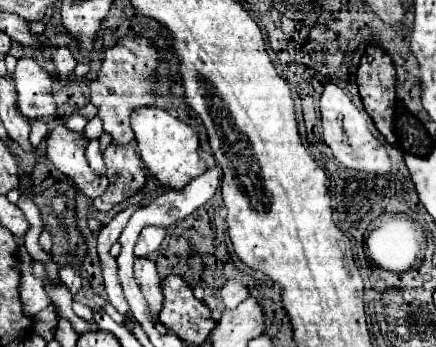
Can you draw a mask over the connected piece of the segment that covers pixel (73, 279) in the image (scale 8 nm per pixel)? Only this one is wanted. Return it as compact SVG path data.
M57 264L59 270L59 278L63 284L67 284L67 288L71 290L71 294L75 294L81 288L81 276L67 264Z

